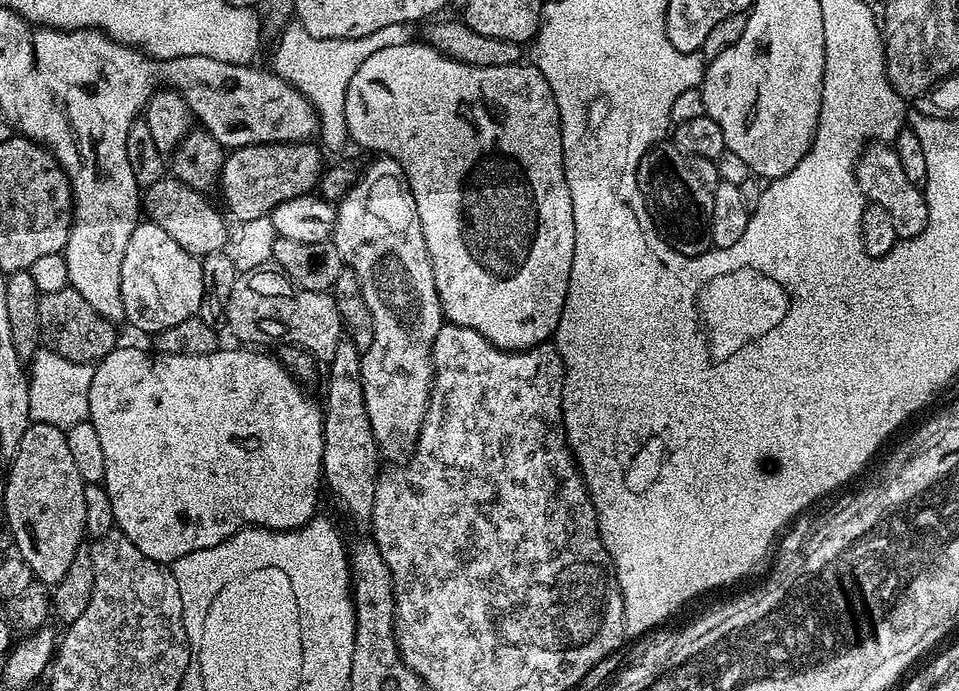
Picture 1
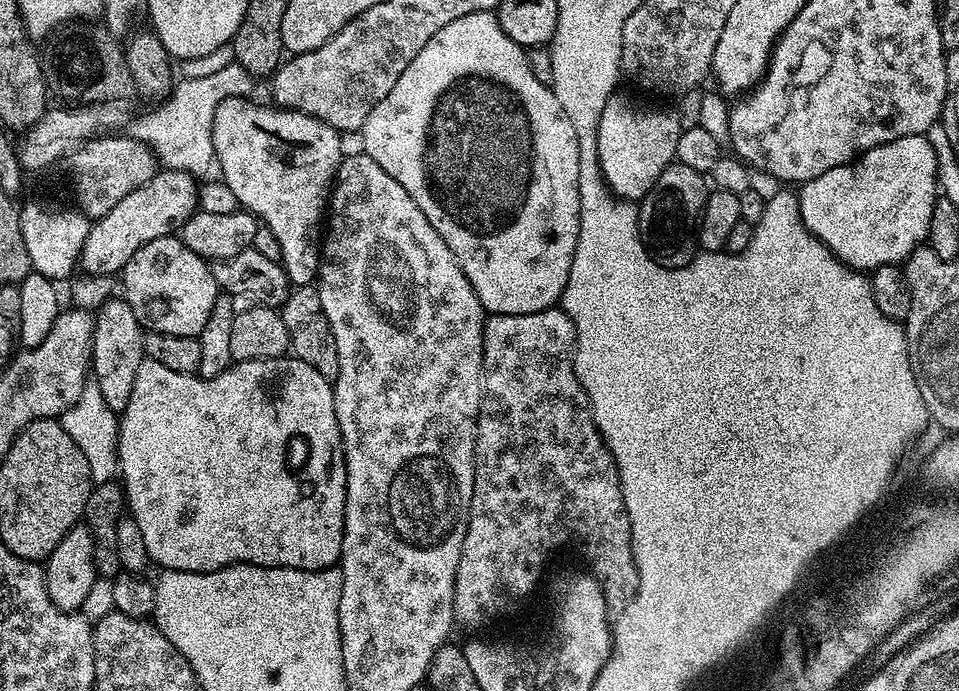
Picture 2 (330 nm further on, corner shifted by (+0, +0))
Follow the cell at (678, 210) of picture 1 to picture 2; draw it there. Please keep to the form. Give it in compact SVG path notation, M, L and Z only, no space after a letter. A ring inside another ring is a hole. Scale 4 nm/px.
M673 162L666 166L666 170L662 170L662 174L658 174L658 182L654 182L644 199L639 201L640 237L649 256L663 268L688 268L693 256L697 255L700 215L710 191L706 180L704 185L704 180L705 177L698 170L690 170L690 166Z

